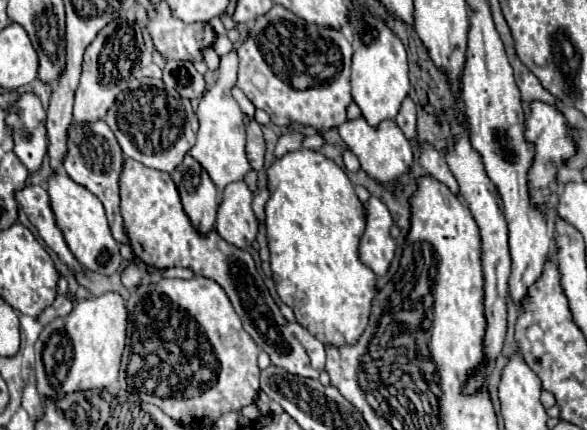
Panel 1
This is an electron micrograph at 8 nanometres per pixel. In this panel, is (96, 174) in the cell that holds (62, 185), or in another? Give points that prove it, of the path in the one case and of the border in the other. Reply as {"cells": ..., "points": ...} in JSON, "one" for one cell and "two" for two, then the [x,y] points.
{"cells":"two","points":[[63,170],[65,170],[72,181],[82,185],[82,187],[86,187],[90,193],[94,193],[100,199],[104,206],[112,235],[121,244]]}

